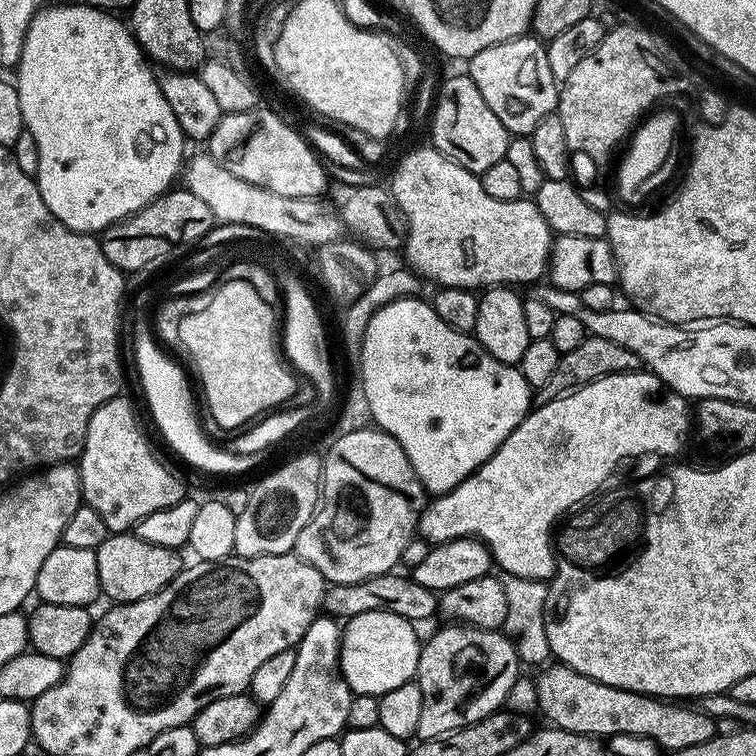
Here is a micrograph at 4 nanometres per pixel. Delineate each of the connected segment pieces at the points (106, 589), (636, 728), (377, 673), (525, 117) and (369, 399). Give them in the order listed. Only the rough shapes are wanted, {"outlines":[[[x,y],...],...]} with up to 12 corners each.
{"outlines":[[[109,534],[94,549],[101,593],[116,604],[158,594],[181,553]],[[562,663],[536,680],[549,725],[638,734],[669,753],[717,736],[684,702],[606,686]],[[363,612],[343,625],[340,673],[357,696],[415,681],[413,621]],[[525,34],[467,61],[516,138],[557,111],[548,49]],[[424,298],[378,309],[360,345],[375,427],[433,497],[534,404]]]}

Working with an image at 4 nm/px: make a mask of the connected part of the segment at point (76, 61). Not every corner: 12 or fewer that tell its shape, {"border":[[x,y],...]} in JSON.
{"border":[[41,7],[14,83],[42,202],[100,234],[186,137],[119,15]]}

